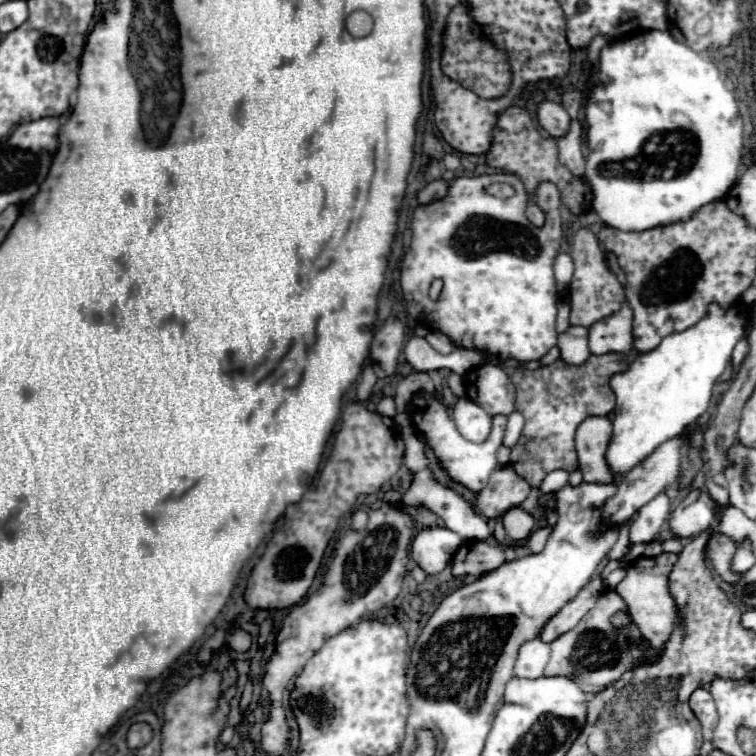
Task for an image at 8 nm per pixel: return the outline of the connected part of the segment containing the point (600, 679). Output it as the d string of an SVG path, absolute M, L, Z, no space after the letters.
M606 590L604 594L600 594L596 606L578 622L578 626L562 634L558 640L554 640L552 656L544 670L544 676L566 676L582 688L588 686L608 688L626 670L636 668L640 658L648 658L650 662L656 662L660 656L656 656L654 650L644 652L638 646L638 628L634 624L624 630L618 630L610 624L610 616L618 610L626 610L626 604L614 590Z

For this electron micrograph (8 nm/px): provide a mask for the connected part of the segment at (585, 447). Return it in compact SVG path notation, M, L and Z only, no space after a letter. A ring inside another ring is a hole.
M586 418L576 430L576 452L584 482L612 484L614 472L606 460L606 450L612 440L610 418Z

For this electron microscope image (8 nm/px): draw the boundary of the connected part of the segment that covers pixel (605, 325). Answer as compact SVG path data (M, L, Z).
M628 302L622 304L622 308L596 322L589 328L589 350L592 355L603 355L608 352L620 352L628 354L632 350L632 308Z

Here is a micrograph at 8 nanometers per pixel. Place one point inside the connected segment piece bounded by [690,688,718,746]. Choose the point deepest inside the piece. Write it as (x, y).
(702, 704)

